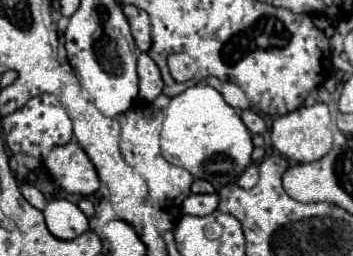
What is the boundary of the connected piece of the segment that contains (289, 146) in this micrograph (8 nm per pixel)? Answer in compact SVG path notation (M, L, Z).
M316 103L312 107L300 107L288 115L274 119L272 123L272 145L274 149L284 155L290 163L312 163L322 159L332 149L332 117L328 105Z

